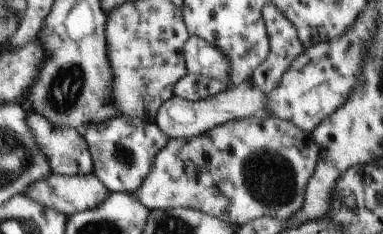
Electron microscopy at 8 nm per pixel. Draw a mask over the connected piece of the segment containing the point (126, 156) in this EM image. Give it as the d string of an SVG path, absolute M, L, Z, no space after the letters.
M119 115L102 123L86 125L81 134L92 160L92 173L109 193L134 193L151 168L157 151L169 140L153 120Z

